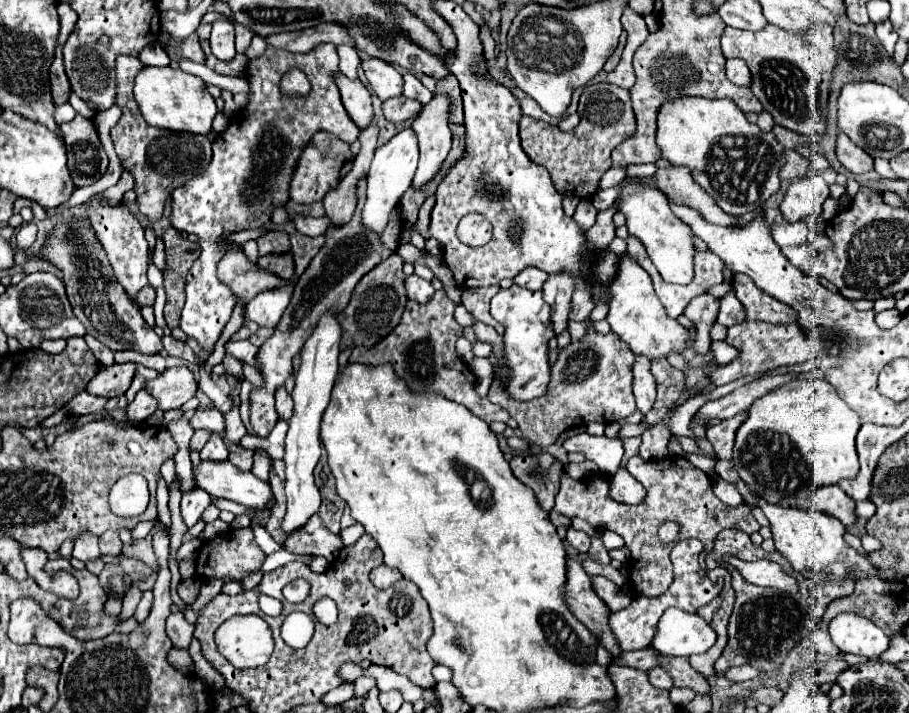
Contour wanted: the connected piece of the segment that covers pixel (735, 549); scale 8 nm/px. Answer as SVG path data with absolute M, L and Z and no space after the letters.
M734 528L722 530L722 532L718 534L716 546L714 546L706 557L708 569L713 569L715 558L722 556L722 554L738 556L740 560L746 560L746 562L752 562L752 558L754 558L754 560L756 560L756 558L766 558L766 560L778 562L778 564L784 568L786 574L790 574L788 568L792 568L792 566L788 566L788 562L786 562L786 558L784 558L782 554L778 554L778 552L774 552L774 554L764 552L760 546L754 546L754 544L750 542L750 536L748 536L748 534L744 534L742 530L734 530Z

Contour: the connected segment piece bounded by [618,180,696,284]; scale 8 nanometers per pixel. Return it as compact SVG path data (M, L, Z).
M636 180L632 184L626 184L620 198L618 198L618 208L626 216L626 228L630 236L638 238L654 266L658 268L660 276L664 282L670 284L690 284L694 278L694 232L690 230L688 224L678 220L670 206L668 198L660 190L652 190L644 186L642 180Z

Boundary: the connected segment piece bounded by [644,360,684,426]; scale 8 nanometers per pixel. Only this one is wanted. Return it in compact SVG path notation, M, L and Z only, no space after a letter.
M654 360L652 374L658 382L658 398L656 398L652 412L648 412L644 418L644 424L648 424L648 426L662 420L666 410L680 398L680 394L684 390L684 374L676 368L672 368L666 360L658 360L658 362Z

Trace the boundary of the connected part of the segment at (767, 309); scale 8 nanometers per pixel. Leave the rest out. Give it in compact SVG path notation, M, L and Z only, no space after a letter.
M734 274L732 286L736 286L736 296L746 308L746 320L762 320L770 324L796 322L798 314L790 306L778 302L776 298L770 298L766 292L756 288L756 284L748 276Z

